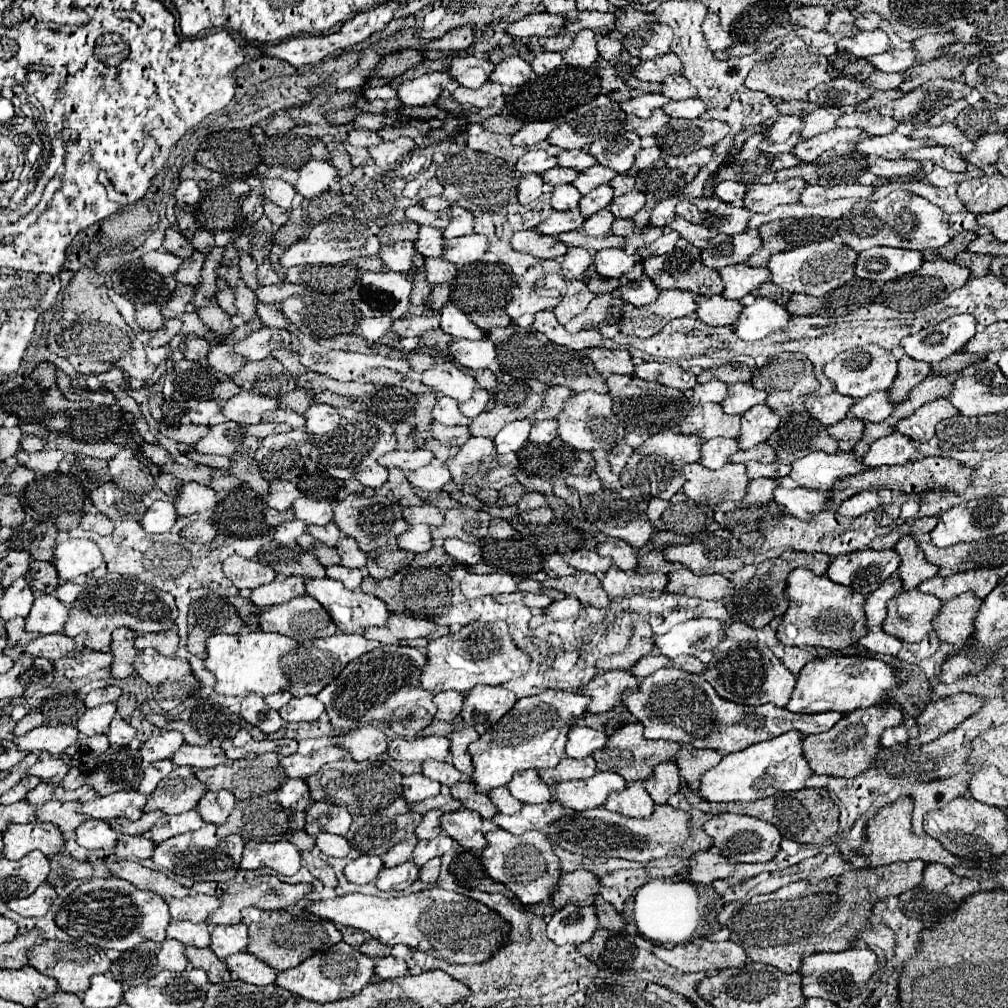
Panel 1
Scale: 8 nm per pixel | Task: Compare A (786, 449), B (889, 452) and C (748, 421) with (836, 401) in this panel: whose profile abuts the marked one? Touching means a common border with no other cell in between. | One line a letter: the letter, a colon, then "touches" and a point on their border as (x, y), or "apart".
A: touches (815, 418)
B: apart
C: apart

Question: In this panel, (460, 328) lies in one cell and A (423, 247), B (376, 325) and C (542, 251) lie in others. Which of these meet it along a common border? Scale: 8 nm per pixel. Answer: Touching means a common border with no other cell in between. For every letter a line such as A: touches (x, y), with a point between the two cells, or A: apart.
A: apart
B: apart
C: apart

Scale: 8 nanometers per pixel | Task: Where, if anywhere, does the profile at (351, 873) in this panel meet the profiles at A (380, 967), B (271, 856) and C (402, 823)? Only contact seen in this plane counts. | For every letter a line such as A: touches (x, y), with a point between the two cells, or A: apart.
A: apart
B: apart
C: touches (368, 854)

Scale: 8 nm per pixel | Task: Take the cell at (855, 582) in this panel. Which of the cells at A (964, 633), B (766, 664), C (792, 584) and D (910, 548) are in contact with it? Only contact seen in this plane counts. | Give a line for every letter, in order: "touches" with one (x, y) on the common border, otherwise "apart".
A: apart
B: apart
C: touches (844, 585)
D: touches (899, 559)

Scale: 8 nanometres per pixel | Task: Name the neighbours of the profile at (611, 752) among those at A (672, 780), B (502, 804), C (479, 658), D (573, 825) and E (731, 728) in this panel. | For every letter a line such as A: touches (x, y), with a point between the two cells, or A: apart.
A: touches (655, 766)
B: apart
C: apart
D: apart
E: touches (654, 739)

